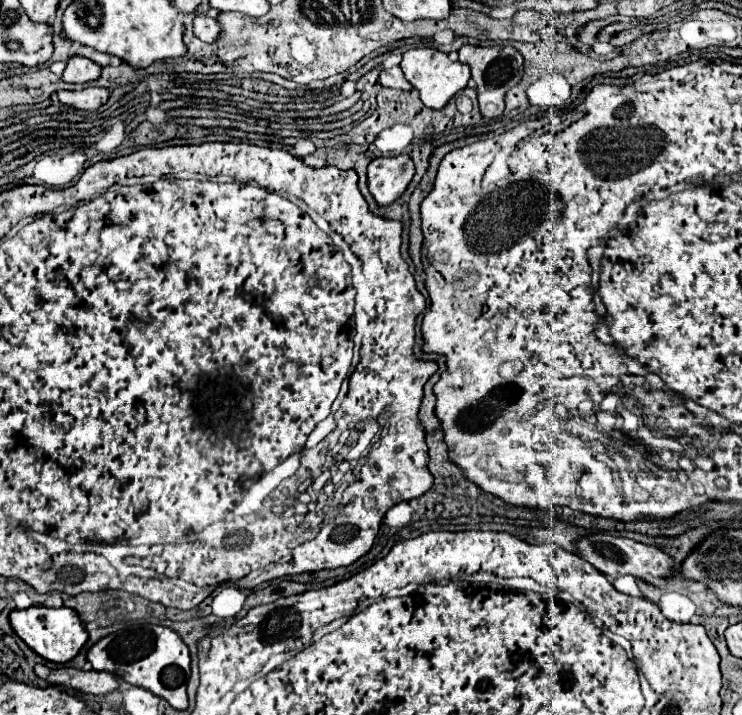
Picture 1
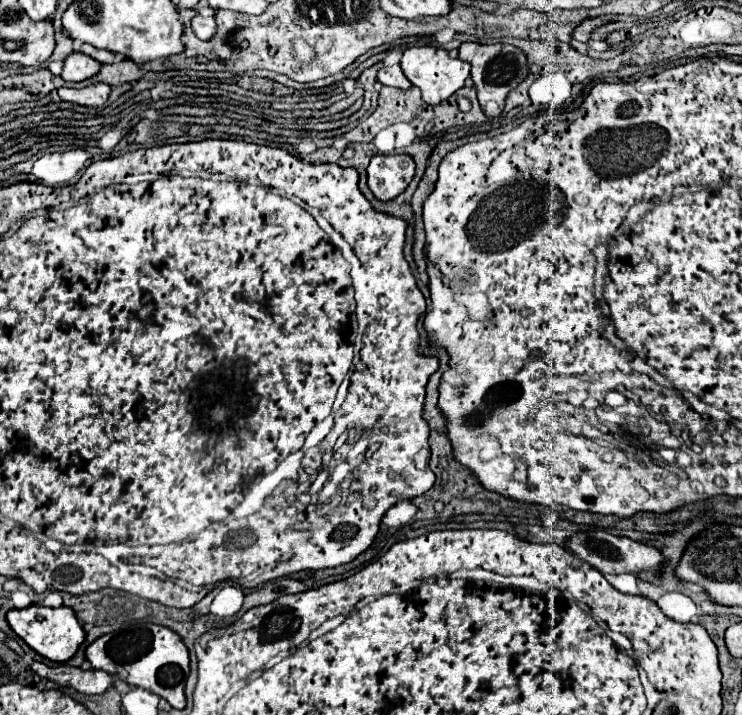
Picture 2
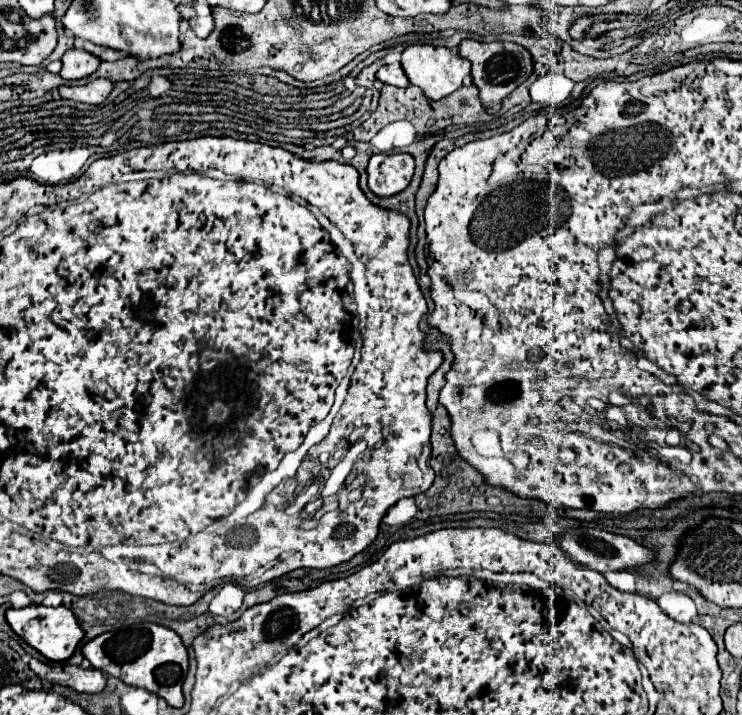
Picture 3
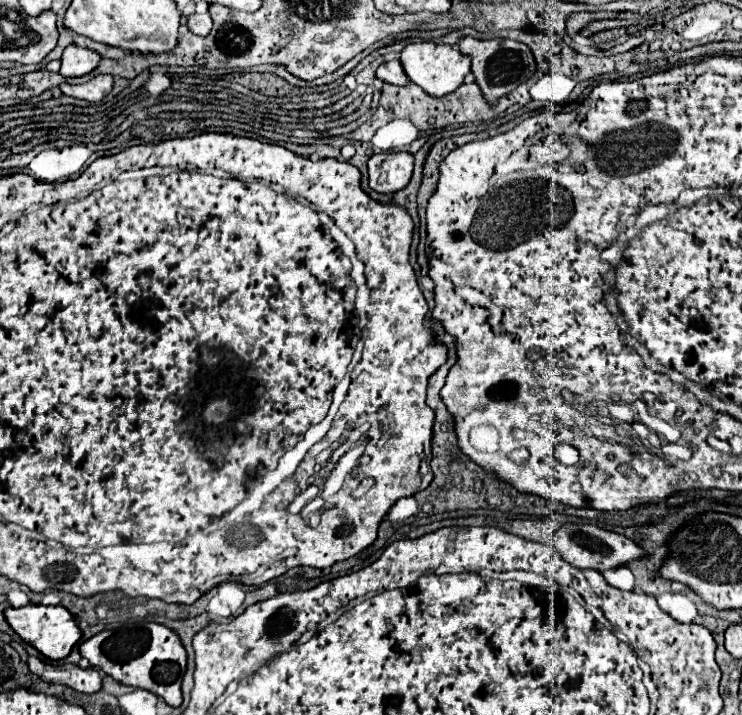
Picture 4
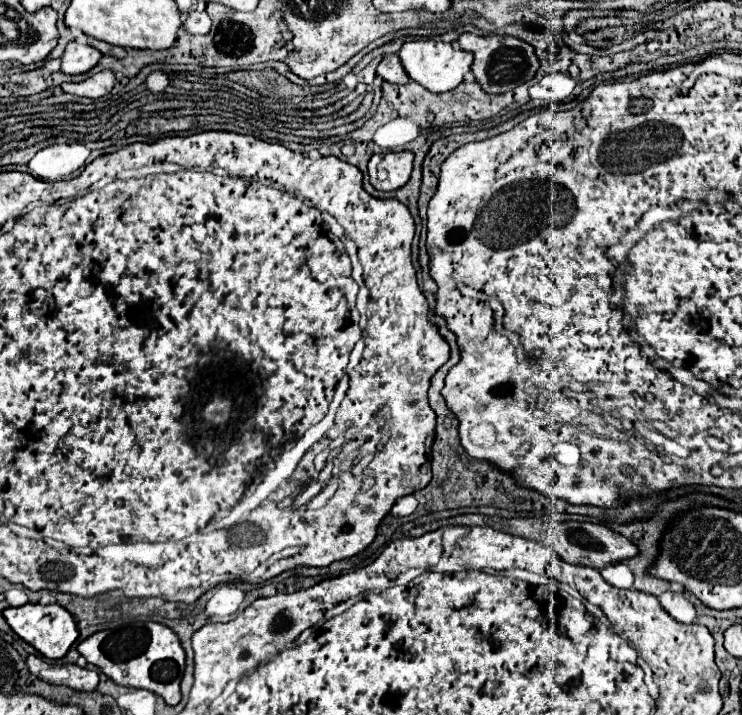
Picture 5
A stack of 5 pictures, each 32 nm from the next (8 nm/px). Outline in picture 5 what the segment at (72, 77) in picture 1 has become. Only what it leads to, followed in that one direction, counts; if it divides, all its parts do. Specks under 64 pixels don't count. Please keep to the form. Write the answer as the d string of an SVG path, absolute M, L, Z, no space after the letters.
M70 42L64 50L64 56L62 56L62 72L64 74L84 74L88 70L92 70L98 60L102 58L102 54L92 48L92 46L86 46L86 44L78 44L78 42Z

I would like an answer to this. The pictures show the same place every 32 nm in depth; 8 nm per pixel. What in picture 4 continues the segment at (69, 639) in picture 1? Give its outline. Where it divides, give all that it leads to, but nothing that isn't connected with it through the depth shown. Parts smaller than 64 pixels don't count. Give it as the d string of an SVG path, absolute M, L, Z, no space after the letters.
M28 604L22 608L6 608L6 620L10 628L30 646L34 646L40 654L48 660L64 660L76 642L82 638L82 630L76 626L74 616L64 606L42 606L42 604Z

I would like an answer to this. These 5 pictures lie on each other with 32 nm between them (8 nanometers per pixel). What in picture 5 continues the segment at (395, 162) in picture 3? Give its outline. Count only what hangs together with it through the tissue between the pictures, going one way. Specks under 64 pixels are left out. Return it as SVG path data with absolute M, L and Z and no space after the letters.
M382 152L374 154L368 162L368 174L370 184L376 190L392 192L396 188L402 188L412 174L412 152Z

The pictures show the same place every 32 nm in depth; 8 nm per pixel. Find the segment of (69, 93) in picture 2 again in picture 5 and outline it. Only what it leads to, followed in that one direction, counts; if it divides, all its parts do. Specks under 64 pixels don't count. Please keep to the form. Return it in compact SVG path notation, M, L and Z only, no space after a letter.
M104 70L104 72L98 72L94 74L92 78L84 80L84 82L64 82L60 88L68 94L74 94L74 96L80 96L80 98L90 98L90 100L98 100L102 96L106 96L114 86L114 72L110 70Z

